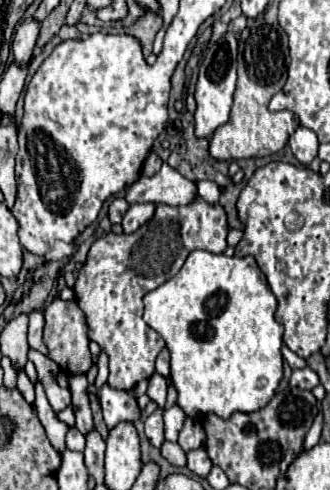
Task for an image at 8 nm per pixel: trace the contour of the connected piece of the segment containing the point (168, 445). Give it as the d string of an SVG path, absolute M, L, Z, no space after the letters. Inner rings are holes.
M165 442L163 446L161 446L161 454L173 464L173 466L185 466L187 462L185 462L185 452L181 450L181 446L177 444L177 442Z

